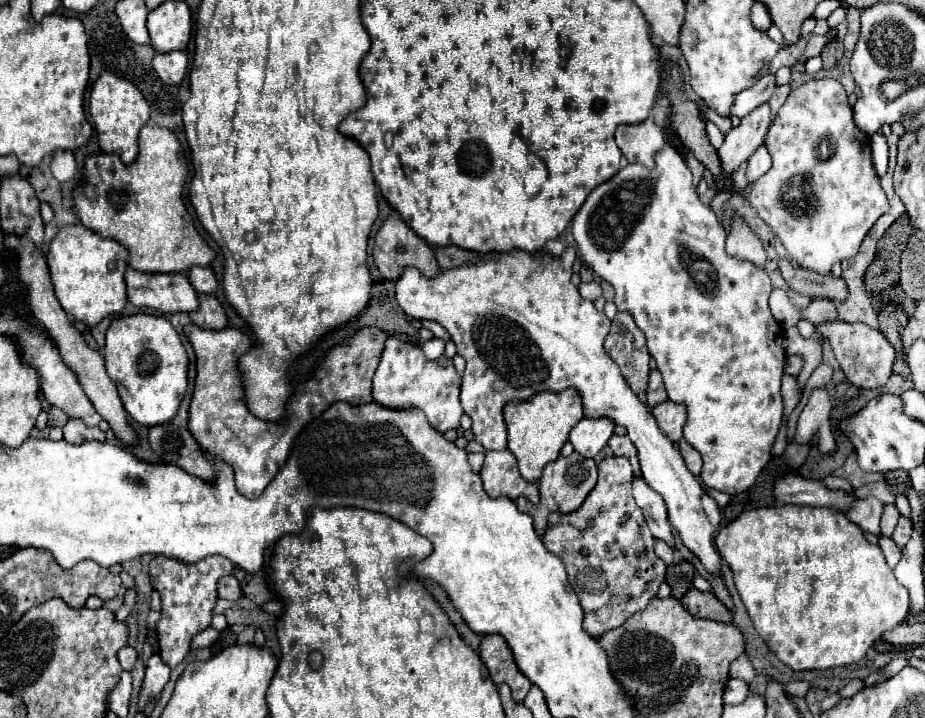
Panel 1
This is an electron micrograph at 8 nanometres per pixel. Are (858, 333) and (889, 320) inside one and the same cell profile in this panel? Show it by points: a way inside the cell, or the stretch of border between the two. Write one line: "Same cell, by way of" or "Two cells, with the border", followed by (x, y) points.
Two cells, with the border (879, 329), (889, 344), (895, 349), (897, 358), (893, 365), (893, 373)

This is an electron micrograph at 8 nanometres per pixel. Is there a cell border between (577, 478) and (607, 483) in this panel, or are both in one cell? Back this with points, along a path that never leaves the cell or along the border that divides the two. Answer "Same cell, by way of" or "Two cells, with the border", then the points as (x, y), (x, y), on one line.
Two cells, with the border (549, 515), (551, 513), (568, 515), (580, 508), (596, 485), (598, 479), (597, 465)

